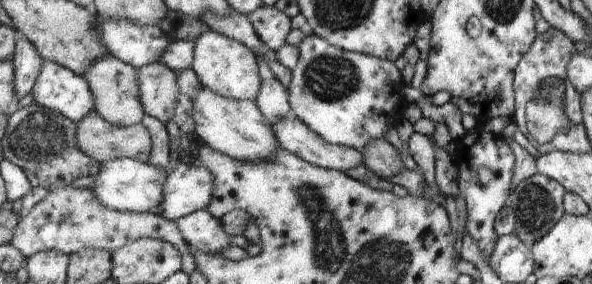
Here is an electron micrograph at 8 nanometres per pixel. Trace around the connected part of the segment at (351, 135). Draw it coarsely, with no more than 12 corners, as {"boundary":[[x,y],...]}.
{"boundary":[[297,46],[288,102],[330,144],[362,151],[403,103],[391,60]]}

